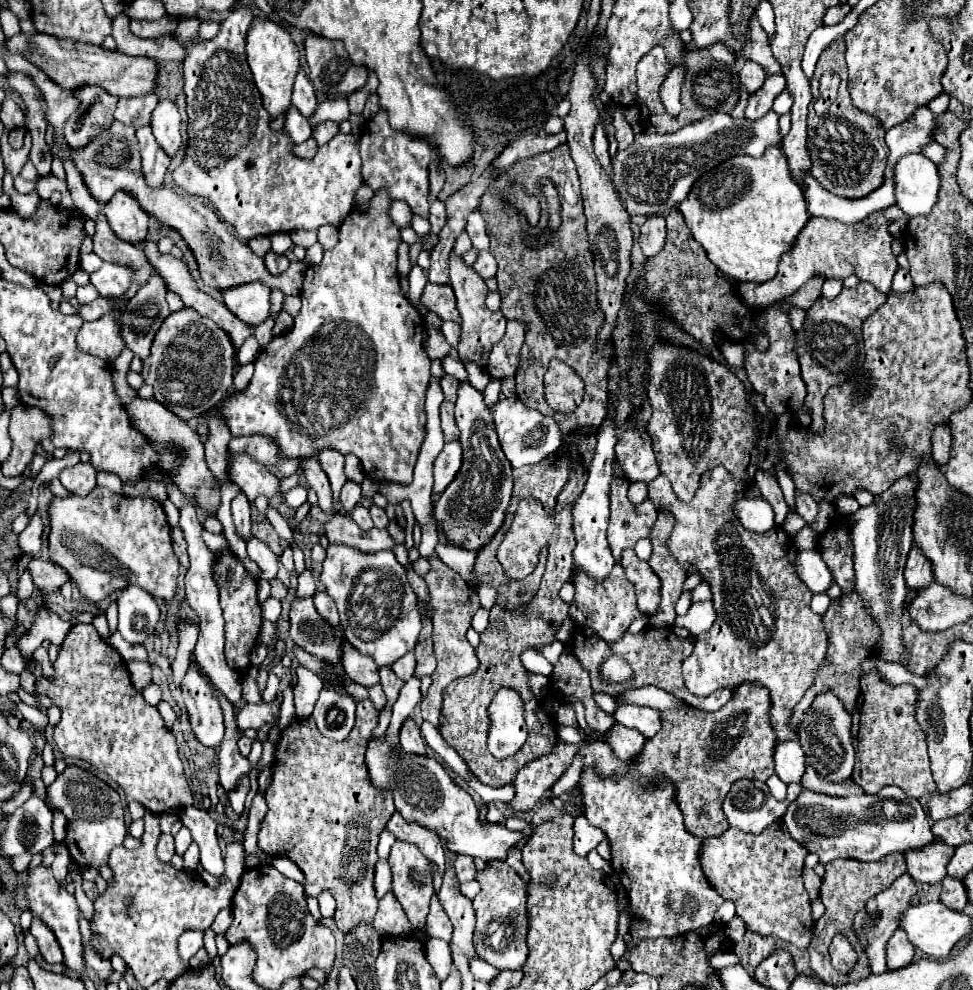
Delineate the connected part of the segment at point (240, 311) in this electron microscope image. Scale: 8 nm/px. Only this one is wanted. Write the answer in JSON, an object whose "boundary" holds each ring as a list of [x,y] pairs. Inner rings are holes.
{"boundary":[[[247,283],[223,291],[223,301],[227,309],[247,325],[261,325],[269,317],[271,289],[263,283]]]}

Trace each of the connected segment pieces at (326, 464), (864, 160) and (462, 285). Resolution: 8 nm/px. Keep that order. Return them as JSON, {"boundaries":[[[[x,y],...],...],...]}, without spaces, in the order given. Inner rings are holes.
{"boundaries":[[[[321,451],[319,453],[319,463],[323,467],[323,471],[329,477],[331,483],[331,495],[333,495],[333,511],[341,513],[341,515],[349,515],[341,505],[339,505],[339,491],[341,485],[345,485],[345,473],[343,473],[343,461],[345,457],[339,451]]],[[[843,37],[835,39],[827,51],[831,51],[831,53],[827,55],[825,63],[819,63],[815,67],[815,73],[811,77],[811,89],[813,89],[813,93],[817,93],[819,77],[827,67],[841,77],[841,85],[839,85],[839,95],[829,111],[829,127],[819,127],[817,115],[813,113],[813,109],[809,111],[809,119],[807,119],[809,145],[807,145],[807,149],[809,149],[811,161],[813,161],[811,175],[823,185],[823,189],[827,189],[829,193],[833,193],[837,197],[861,199],[883,183],[887,155],[889,155],[889,149],[885,145],[885,129],[879,125],[879,121],[875,121],[875,117],[871,117],[851,105],[851,97],[847,91],[847,65],[845,65]],[[817,141],[821,145],[817,145]]],[[[453,251],[449,261],[449,279],[457,297],[457,309],[461,313],[461,341],[455,353],[459,355],[459,359],[479,359],[479,365],[483,367],[487,363],[487,353],[503,337],[507,319],[503,317],[503,313],[493,313],[485,307],[485,297],[487,297],[485,281],[471,267],[467,267],[465,261],[457,257]]]]}

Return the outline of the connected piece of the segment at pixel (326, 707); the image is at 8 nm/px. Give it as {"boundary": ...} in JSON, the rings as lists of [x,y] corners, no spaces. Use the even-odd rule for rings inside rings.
{"boundary":[[[325,685],[315,703],[313,717],[325,737],[343,741],[355,725],[355,699]]]}

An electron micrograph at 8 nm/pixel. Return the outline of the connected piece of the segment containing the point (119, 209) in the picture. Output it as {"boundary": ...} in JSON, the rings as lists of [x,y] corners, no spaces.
{"boundary":[[[115,193],[113,199],[103,207],[103,215],[109,221],[111,231],[133,245],[145,241],[149,217],[137,205],[137,201],[127,193]]]}

